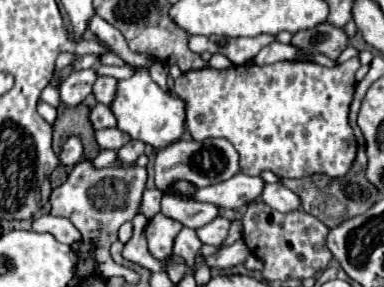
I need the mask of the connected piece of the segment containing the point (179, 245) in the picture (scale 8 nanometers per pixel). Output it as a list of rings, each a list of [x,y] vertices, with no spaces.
[[[183,228],[175,240],[175,246],[173,246],[175,256],[181,256],[191,266],[199,254],[199,250],[201,250],[201,240],[197,238],[195,230]]]

